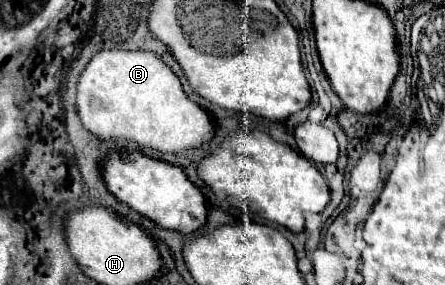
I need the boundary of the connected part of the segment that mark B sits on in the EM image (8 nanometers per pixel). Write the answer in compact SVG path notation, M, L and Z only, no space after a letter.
M103 50L91 58L77 84L77 114L83 126L101 140L129 140L159 152L179 154L189 148L201 148L213 138L211 116L191 102L173 70L153 52L145 50Z

